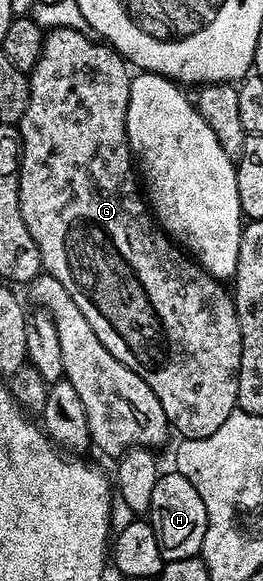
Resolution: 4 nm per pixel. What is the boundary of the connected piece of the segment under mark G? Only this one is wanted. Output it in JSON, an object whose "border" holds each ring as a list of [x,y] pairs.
{"border":[[[57,27],[46,31],[40,58],[30,71],[31,87],[29,88],[29,108],[25,108],[25,116],[18,122],[21,157],[19,160],[19,191],[21,192],[21,216],[25,216],[25,228],[29,228],[29,236],[39,249],[43,261],[43,270],[61,280],[63,287],[73,296],[77,308],[81,308],[81,316],[89,320],[89,328],[101,340],[101,344],[121,364],[125,364],[149,388],[153,388],[153,396],[161,400],[161,408],[165,408],[170,429],[183,438],[204,438],[213,436],[225,420],[237,409],[239,397],[239,365],[241,364],[241,328],[235,311],[235,299],[220,279],[207,273],[194,258],[188,256],[176,243],[172,242],[159,229],[146,201],[141,193],[141,182],[133,169],[133,155],[127,143],[125,114],[129,108],[129,88],[131,87],[132,71],[116,50],[102,41],[96,40],[90,33],[74,30],[69,27]]]}

